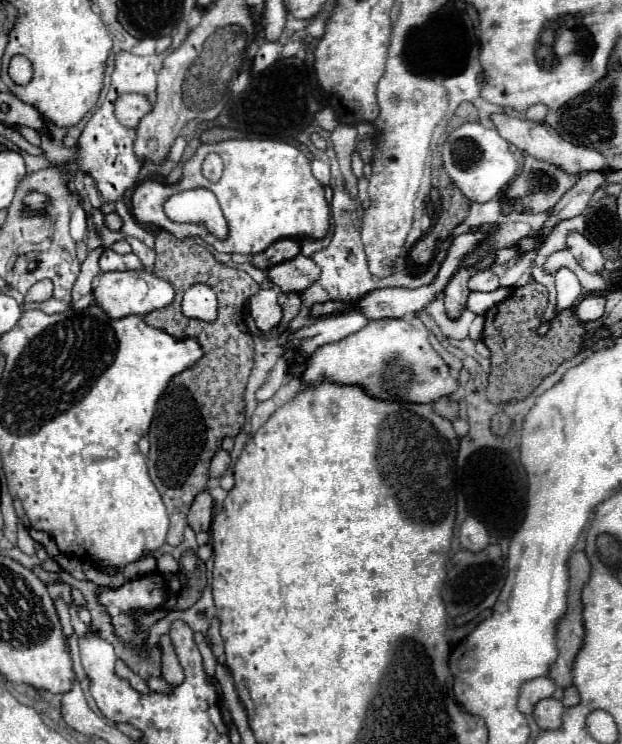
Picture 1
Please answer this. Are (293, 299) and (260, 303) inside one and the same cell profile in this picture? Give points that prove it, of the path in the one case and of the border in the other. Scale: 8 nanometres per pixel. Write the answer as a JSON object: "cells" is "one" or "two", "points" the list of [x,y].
{"cells":"two","points":[[278,328],[280,325],[280,321],[282,320],[282,308],[278,303],[279,294]]}

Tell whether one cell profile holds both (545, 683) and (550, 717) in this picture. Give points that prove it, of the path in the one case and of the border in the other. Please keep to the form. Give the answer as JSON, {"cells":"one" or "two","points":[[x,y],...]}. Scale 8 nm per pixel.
{"cells":"two","points":[[530,717],[533,713],[533,708],[535,707],[535,704],[539,702],[539,700],[555,696]]}

